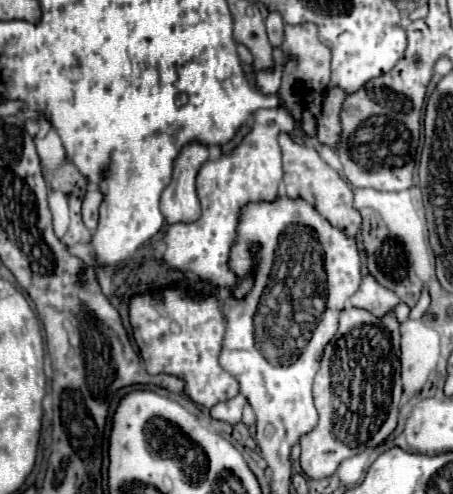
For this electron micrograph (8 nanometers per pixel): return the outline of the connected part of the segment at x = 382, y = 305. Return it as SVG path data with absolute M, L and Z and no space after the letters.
M370 274L362 280L358 292L350 298L350 304L354 308L370 310L378 318L382 318L382 314L392 312L398 302L400 298L392 290L386 290L384 286L380 286Z

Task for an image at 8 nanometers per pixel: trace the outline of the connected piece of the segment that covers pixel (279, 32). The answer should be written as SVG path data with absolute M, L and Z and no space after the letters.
M270 12L266 18L266 30L268 30L268 40L272 46L280 46L284 38L284 20L278 12Z

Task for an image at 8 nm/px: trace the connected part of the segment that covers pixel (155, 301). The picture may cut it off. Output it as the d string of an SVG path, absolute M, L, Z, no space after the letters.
M164 290L162 296L134 296L130 324L148 374L170 374L184 380L184 394L196 404L212 408L240 392L238 382L218 362L226 320L216 298L188 298L180 290Z

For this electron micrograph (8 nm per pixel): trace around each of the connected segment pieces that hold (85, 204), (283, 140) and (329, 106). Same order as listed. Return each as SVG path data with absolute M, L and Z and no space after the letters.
M88 188L82 200L82 220L88 230L96 230L98 226L98 206L102 202L102 194L96 188Z
M280 134L280 148L284 156L284 184L288 198L302 198L310 206L318 210L322 218L326 218L334 228L342 230L348 238L354 238L360 230L360 212L354 208L354 194L350 186L340 178L336 170L332 170L320 154L310 146L296 144L288 134Z
M328 88L324 108L322 108L322 118L318 122L318 140L330 148L338 146L338 138L342 134L342 124L340 124L340 112L342 112L342 102L346 100L346 92L334 88Z

